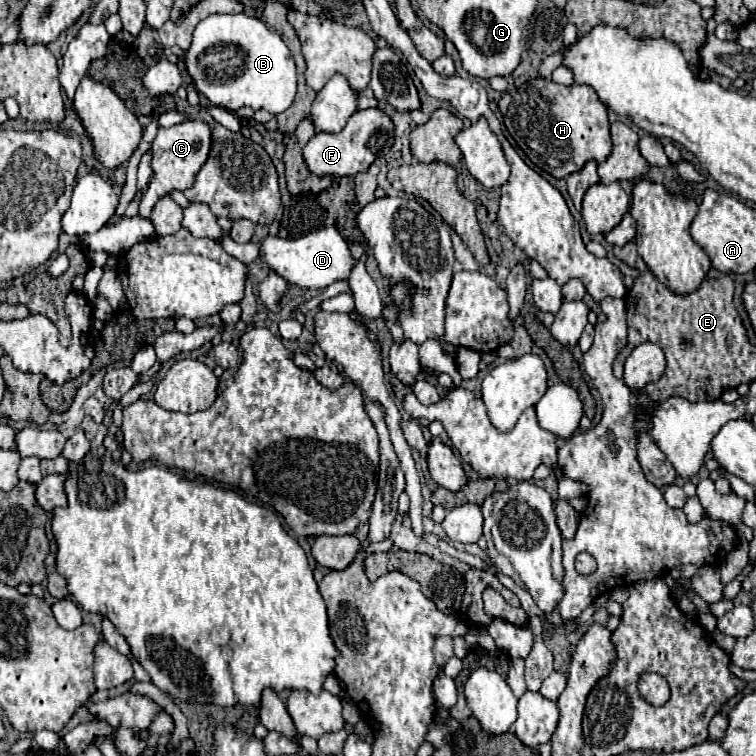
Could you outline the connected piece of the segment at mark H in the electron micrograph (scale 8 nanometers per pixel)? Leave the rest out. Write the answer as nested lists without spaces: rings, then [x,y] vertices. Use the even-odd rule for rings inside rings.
[[[534,78],[512,92],[504,92],[498,108],[504,116],[504,126],[518,148],[536,168],[554,178],[566,178],[572,172],[578,172],[588,160],[602,162],[612,152],[608,108],[600,102],[592,86],[562,86],[552,80]]]

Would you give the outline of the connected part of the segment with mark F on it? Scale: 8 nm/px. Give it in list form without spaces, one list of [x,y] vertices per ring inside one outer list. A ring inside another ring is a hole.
[[[368,108],[368,110],[358,110],[350,116],[348,124],[338,132],[338,134],[324,134],[318,132],[304,148],[304,162],[308,166],[308,170],[316,176],[356,176],[358,172],[366,172],[370,168],[370,164],[384,156],[394,144],[394,124],[390,122],[388,114],[380,108]]]

